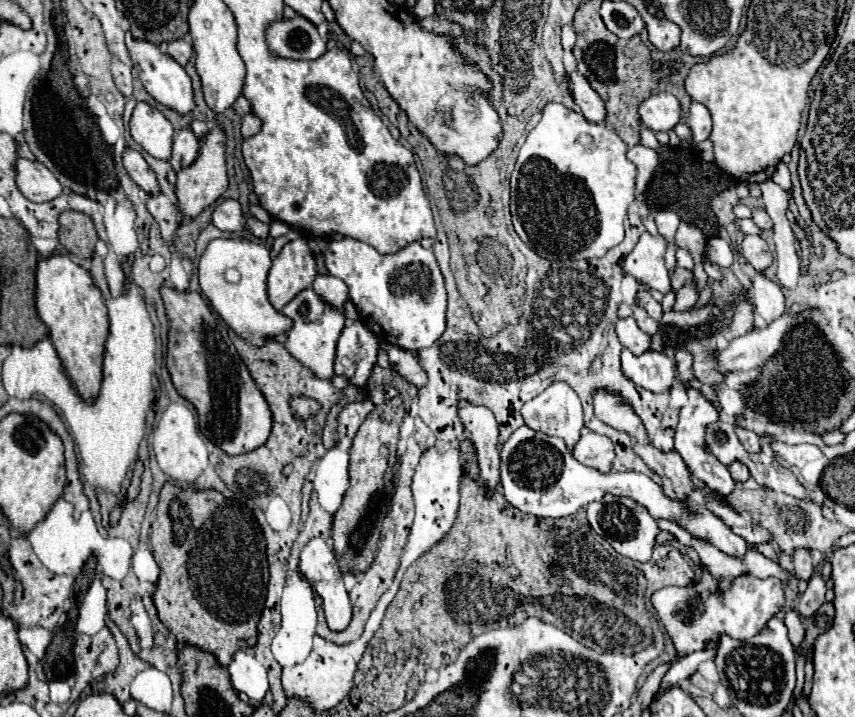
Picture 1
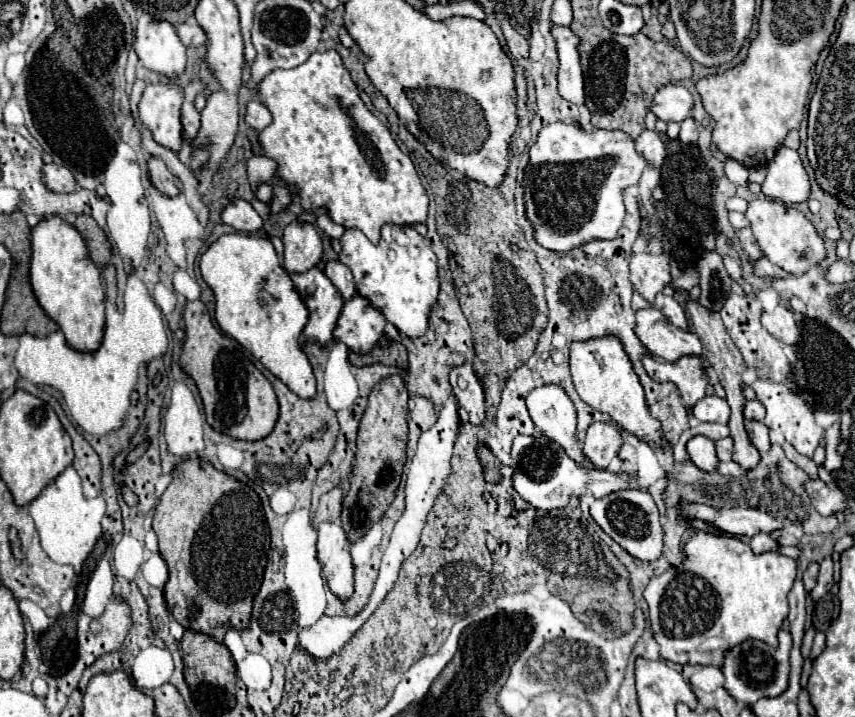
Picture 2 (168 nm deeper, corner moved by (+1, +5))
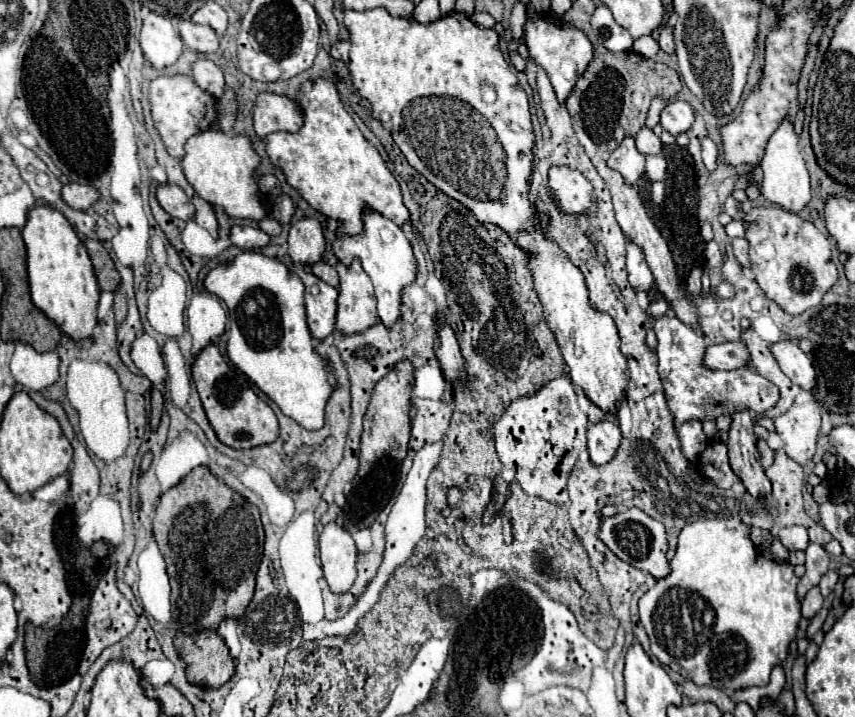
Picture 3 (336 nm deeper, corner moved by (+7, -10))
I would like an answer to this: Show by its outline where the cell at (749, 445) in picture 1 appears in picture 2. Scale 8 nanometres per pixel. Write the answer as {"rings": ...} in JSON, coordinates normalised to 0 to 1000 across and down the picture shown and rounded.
{"rings":[[[871,586],[871,600],[876,605],[876,614],[878,619],[892,630],[892,628],[899,628],[899,600],[895,591],[885,589],[885,586]]]}

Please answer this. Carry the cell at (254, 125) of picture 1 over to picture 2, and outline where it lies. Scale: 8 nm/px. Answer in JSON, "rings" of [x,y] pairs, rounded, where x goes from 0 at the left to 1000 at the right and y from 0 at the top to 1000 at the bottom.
{"rings":[[[294,139],[289,145],[289,156],[287,156],[287,170],[298,179],[298,181],[308,181],[310,176],[317,173],[317,156],[303,142],[303,139]]]}

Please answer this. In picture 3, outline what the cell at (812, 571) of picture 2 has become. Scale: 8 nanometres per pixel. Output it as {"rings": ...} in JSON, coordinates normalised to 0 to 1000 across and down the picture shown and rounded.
{"rings":[[[951,819],[951,821],[942,830],[942,835],[939,835],[939,844],[937,844],[939,861],[942,861],[942,863],[951,863],[951,861],[958,855],[960,847],[963,847],[963,833],[960,833],[960,827],[958,827],[958,819]]]}

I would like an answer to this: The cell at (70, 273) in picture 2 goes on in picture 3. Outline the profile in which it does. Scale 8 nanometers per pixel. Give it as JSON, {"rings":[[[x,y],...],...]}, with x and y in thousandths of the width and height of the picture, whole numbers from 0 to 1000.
{"rings":[[[41,286],[32,297],[25,328],[32,342],[32,378],[39,423],[83,473],[104,473],[113,453],[116,397],[104,353],[92,336],[85,314],[71,294],[57,286]]]}

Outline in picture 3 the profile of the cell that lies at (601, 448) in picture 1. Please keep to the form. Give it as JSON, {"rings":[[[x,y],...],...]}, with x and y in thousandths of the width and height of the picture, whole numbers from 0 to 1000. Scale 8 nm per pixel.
{"rings":[[[705,584],[689,596],[687,601],[687,618],[689,618],[689,635],[691,643],[698,649],[712,646],[722,629],[722,618],[726,618],[726,598],[722,587]]]}

